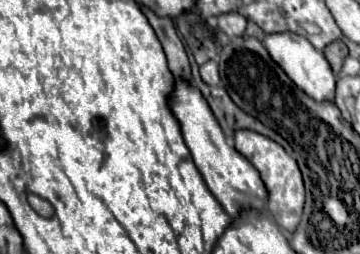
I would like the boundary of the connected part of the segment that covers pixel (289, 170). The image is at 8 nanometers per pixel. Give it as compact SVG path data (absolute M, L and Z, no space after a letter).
M241 129L235 133L235 149L253 163L253 167L261 173L265 187L269 191L269 201L267 201L267 209L273 215L273 219L277 221L277 225L285 227L287 231L295 231L295 227L301 221L301 213L303 213L303 203L305 203L305 187L303 187L303 177L299 171L297 161L293 161L293 157L273 139L261 135L261 133L253 133L251 129Z

